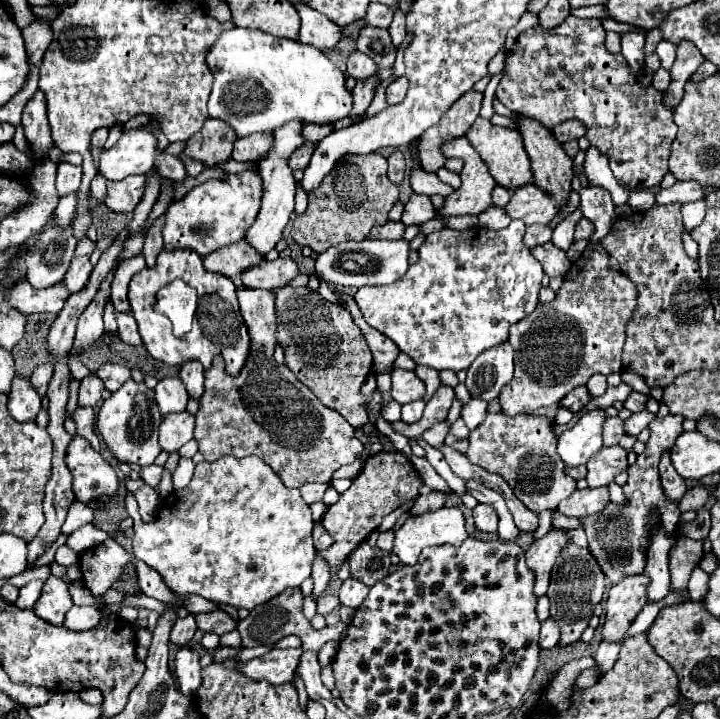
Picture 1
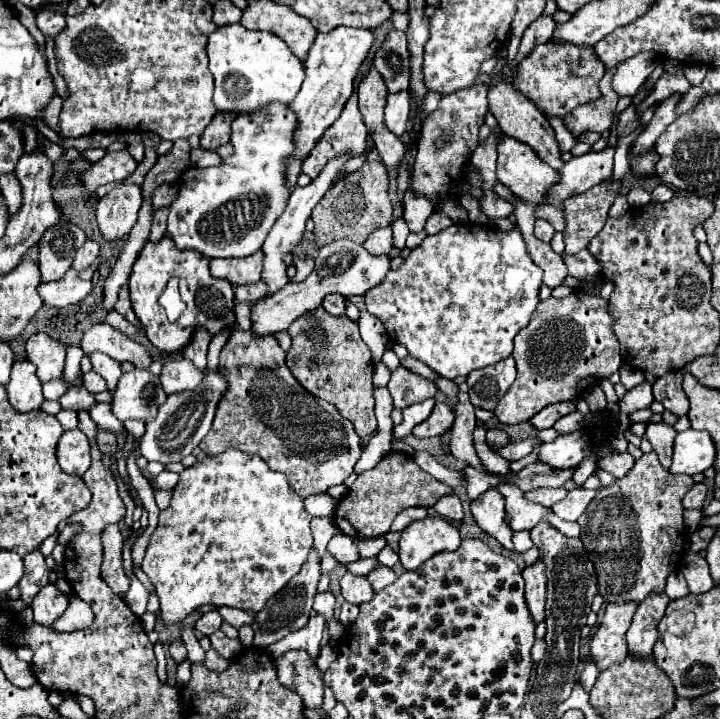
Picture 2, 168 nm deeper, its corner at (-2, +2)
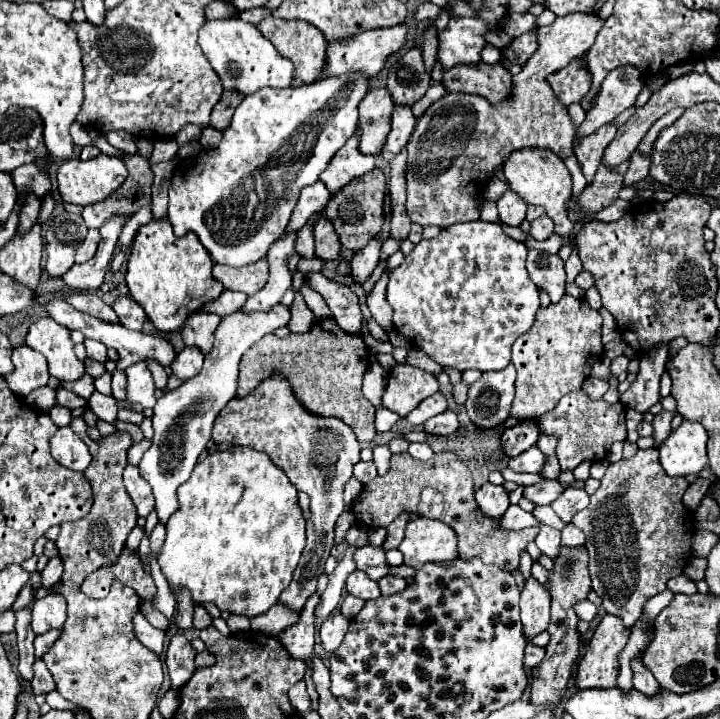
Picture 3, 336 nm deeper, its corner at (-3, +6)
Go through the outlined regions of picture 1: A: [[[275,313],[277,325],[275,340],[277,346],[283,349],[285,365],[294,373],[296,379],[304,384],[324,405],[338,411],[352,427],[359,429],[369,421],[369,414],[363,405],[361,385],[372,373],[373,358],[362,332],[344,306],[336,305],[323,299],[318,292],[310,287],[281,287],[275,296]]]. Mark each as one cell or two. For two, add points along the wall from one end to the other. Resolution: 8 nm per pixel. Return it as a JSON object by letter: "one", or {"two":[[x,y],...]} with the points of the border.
{"A":"one"}

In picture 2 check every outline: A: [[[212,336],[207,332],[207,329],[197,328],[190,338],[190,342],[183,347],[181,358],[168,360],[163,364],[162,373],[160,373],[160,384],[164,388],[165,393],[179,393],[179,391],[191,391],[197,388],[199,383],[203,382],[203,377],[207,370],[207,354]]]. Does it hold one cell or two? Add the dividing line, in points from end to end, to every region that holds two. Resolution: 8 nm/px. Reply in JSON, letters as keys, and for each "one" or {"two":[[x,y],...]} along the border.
{"A":{"two":[[182,357],[188,358],[201,370],[205,371]]}}

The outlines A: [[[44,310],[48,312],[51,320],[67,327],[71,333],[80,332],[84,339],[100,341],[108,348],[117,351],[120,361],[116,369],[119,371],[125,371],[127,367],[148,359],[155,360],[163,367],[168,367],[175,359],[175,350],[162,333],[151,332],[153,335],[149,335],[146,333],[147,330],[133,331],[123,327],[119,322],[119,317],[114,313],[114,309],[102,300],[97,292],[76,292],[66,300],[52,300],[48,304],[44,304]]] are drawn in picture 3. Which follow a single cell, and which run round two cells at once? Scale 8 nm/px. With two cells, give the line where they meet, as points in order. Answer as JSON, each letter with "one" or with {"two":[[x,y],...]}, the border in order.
{"A":{"two":[[66,300],[78,310],[87,312],[102,320],[119,324]]}}

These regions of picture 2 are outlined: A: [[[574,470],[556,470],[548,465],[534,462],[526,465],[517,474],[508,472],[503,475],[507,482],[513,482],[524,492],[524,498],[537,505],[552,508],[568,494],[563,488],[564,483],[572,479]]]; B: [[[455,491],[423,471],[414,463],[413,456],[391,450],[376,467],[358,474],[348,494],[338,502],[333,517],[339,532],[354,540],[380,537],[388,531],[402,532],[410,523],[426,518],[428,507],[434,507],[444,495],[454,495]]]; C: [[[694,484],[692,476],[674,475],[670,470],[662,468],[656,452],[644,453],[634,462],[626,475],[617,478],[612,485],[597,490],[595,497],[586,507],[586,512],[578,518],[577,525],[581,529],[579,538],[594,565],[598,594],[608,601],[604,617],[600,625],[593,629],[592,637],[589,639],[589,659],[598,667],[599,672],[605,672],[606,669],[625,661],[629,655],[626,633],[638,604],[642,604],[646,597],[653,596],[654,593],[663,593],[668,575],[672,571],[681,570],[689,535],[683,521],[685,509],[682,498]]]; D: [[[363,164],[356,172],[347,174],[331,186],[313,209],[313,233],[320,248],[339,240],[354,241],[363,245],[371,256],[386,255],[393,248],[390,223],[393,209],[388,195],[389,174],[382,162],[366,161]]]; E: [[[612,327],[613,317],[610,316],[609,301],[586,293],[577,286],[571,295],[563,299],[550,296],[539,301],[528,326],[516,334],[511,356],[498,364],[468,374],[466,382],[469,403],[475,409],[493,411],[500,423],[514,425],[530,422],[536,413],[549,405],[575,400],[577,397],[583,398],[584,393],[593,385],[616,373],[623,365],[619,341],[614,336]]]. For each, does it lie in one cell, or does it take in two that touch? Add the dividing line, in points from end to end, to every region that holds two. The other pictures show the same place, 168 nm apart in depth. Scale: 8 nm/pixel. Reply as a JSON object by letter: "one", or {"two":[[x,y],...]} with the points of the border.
{"A":{"two":[[562,487],[541,486],[530,488],[524,493]]},"B":{"two":[[426,508],[422,506],[404,508],[391,522],[391,530]]},"C":{"two":[[608,604],[623,604],[637,604]]},"D":{"two":[[390,226],[375,229],[365,239],[363,244]]},"E":{"two":[[511,355],[515,364],[516,376],[497,401],[494,411]]}}

